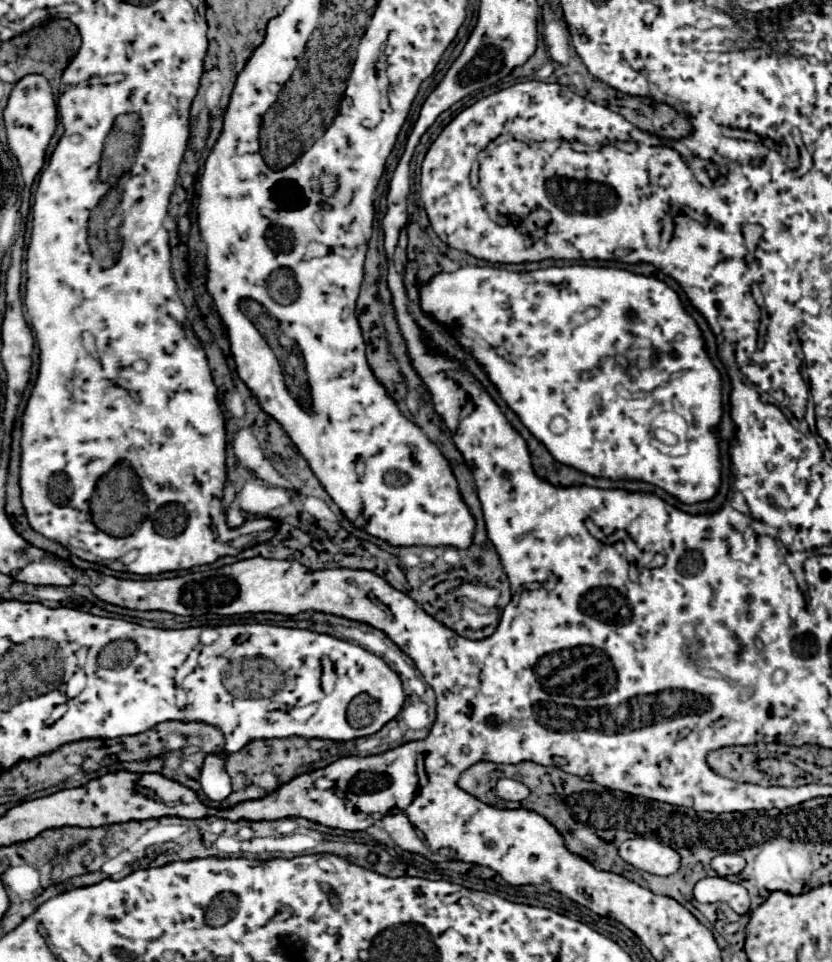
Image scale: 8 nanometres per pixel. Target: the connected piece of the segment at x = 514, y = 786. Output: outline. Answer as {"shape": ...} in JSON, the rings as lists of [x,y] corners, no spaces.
{"shape":[[[503,778],[497,782],[497,796],[509,802],[521,802],[529,796],[529,788],[525,788],[525,784],[511,780],[511,778]]]}

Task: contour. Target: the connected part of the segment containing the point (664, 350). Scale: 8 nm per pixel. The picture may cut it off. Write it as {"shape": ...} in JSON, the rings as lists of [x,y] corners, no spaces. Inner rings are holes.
{"shape":[[[573,264],[573,266],[549,266],[543,270],[533,270],[533,272],[511,272],[499,266],[461,266],[455,272],[439,272],[435,276],[431,276],[425,284],[421,284],[419,288],[419,304],[423,314],[427,314],[429,318],[433,318],[435,322],[443,324],[443,326],[451,326],[453,330],[453,338],[455,342],[467,352],[471,354],[485,370],[485,374],[489,376],[491,384],[499,390],[501,398],[507,402],[507,406],[521,418],[523,426],[537,438],[545,442],[545,448],[551,452],[551,456],[565,464],[571,466],[579,472],[585,472],[589,476],[595,478],[609,478],[609,480],[641,480],[647,484],[655,484],[659,488],[663,488],[667,494],[671,494],[673,498],[677,498],[683,504],[697,504],[697,502],[705,502],[711,500],[719,488],[721,488],[721,454],[719,454],[719,438],[717,438],[717,426],[721,422],[721,412],[723,412],[723,392],[721,392],[721,374],[715,368],[715,364],[711,362],[707,348],[705,348],[705,338],[701,328],[697,326],[697,322],[693,320],[693,316],[683,310],[683,304],[677,296],[675,290],[671,290],[665,282],[657,280],[657,278],[647,278],[643,274],[635,274],[623,268],[607,268],[607,266],[583,266],[583,264]],[[587,308],[599,308],[599,316],[595,316],[595,320],[585,322],[583,326],[571,326],[571,316],[577,312],[585,312]],[[633,308],[637,318],[635,320],[627,320],[627,310]],[[615,356],[621,356],[623,362],[617,364]],[[597,362],[611,362],[605,364],[605,372],[600,372],[596,376],[588,380],[579,380],[579,374],[583,370],[591,370]],[[663,410],[677,410],[677,414],[681,414],[687,424],[687,442],[689,442],[689,452],[685,456],[677,456],[677,458],[669,458],[663,456],[655,446],[651,446],[649,442],[649,424],[653,422],[653,418],[663,412]],[[555,416],[563,416],[569,424],[567,432],[563,434],[553,434],[549,430],[551,418]]]}

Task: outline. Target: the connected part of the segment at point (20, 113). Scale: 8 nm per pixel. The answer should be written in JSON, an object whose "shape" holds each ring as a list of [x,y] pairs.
{"shape":[[[29,74],[13,86],[9,104],[5,108],[5,128],[7,128],[9,148],[21,166],[25,184],[31,188],[35,176],[45,164],[45,148],[57,128],[57,106],[53,100],[51,86],[43,76]]]}

